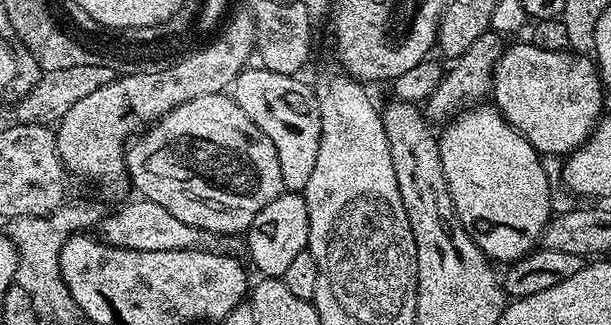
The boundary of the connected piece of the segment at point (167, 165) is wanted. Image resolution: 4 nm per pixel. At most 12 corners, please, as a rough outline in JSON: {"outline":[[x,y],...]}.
{"outline":[[224,92],[127,147],[140,198],[243,235],[284,190],[278,152]]}

